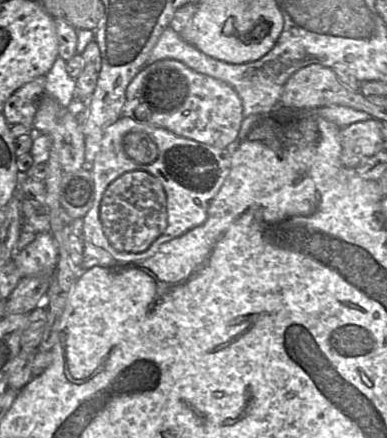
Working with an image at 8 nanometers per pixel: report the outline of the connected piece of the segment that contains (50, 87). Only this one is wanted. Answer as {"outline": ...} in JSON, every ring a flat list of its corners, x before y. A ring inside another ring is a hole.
{"outline":[[58,57,46,75,45,84,45,94,57,100,64,108,69,107,76,88,76,79,69,76,66,65,67,61]]}

